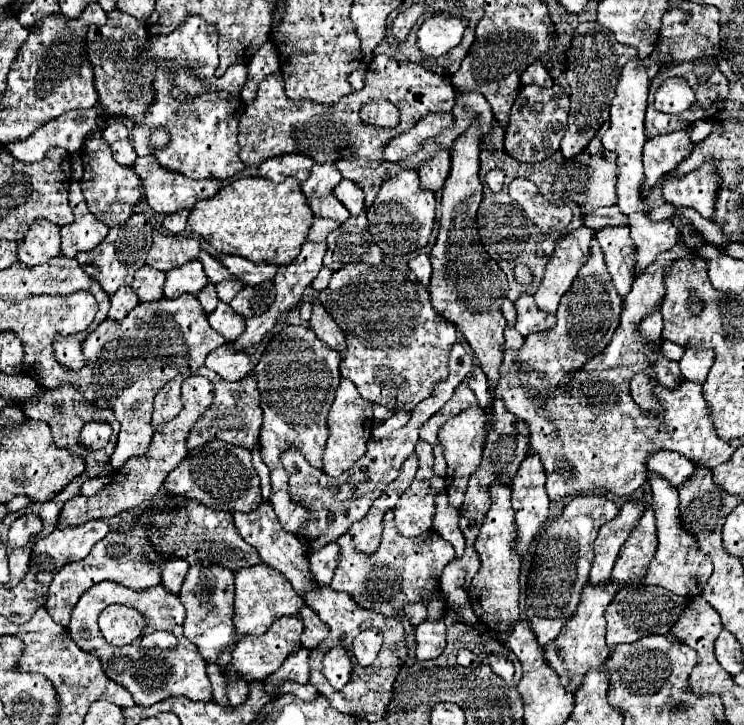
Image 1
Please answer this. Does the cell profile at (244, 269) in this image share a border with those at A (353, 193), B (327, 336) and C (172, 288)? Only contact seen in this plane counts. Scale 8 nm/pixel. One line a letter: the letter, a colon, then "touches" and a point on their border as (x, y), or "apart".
A: apart
B: apart
C: apart

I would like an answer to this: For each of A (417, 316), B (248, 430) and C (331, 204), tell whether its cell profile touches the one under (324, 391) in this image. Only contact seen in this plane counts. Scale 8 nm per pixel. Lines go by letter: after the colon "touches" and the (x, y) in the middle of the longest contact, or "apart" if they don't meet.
A: touches (339, 367)
B: touches (260, 407)
C: apart

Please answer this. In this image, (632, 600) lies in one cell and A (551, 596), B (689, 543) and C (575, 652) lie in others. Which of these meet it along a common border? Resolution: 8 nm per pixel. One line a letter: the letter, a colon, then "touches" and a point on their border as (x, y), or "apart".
A: apart
B: touches (665, 589)
C: touches (605, 618)

